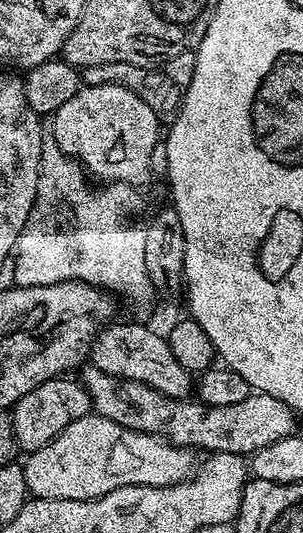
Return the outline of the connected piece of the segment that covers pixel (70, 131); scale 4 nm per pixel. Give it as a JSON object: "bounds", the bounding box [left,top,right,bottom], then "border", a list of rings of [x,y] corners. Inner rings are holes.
{"bounds":[52,84,160,188],"border":[[[100,84],[99,86],[82,86],[67,103],[52,115],[54,131],[52,137],[55,144],[66,153],[71,160],[77,159],[85,169],[87,175],[99,178],[102,182],[123,182],[126,188],[138,188],[150,174],[150,161],[154,158],[154,149],[159,149],[160,134],[158,126],[160,120],[136,92],[116,84]]]}

